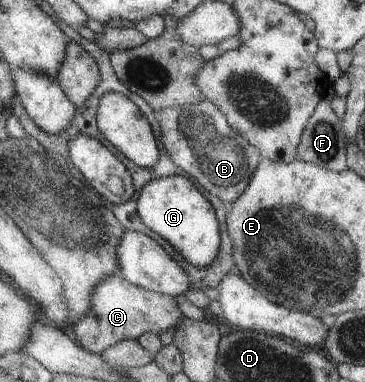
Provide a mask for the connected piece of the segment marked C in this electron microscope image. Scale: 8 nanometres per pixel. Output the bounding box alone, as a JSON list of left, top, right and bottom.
[71,275,182,354]

